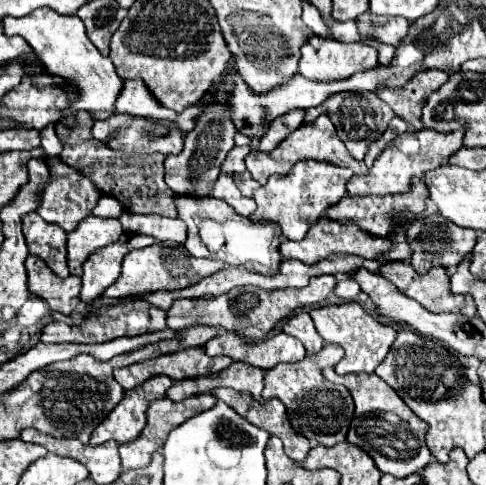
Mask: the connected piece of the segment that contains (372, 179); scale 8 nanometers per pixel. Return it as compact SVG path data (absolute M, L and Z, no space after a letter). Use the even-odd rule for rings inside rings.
M420 129L416 133L402 133L398 135L384 153L376 159L376 163L370 167L368 175L354 175L346 189L348 197L366 197L366 195L400 195L408 193L412 189L412 179L422 177L424 173L440 167L448 161L452 153L456 153L462 147L462 135L464 129L452 131L452 133L438 133L434 129Z

